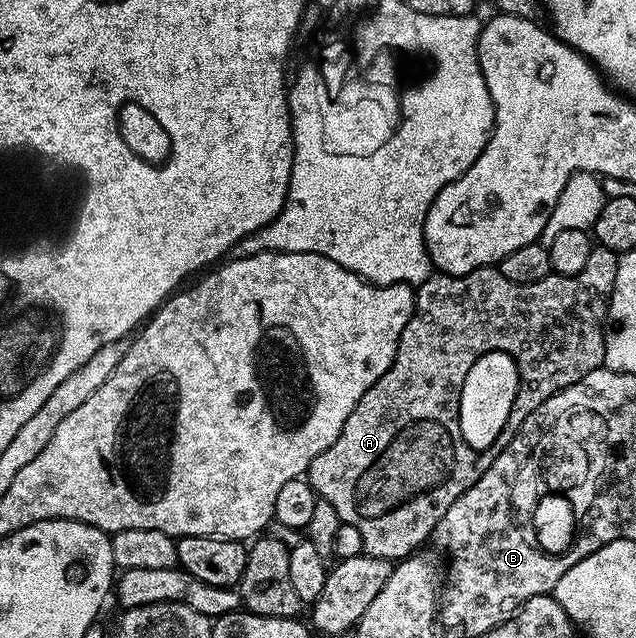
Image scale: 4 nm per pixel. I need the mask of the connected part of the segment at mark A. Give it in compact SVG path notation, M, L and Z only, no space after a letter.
M595 247L592 248L589 255L589 263L585 263L585 267L577 275L561 275L552 271L549 276L537 283L518 285L517 283L509 283L509 279L505 279L505 275L501 275L498 267L488 267L474 269L465 275L457 275L456 277L452 277L450 273L436 272L415 289L415 310L409 319L409 323L405 323L405 331L401 331L399 346L389 371L385 371L385 375L381 375L381 379L377 379L377 383L373 383L373 387L369 387L369 391L365 391L365 395L361 395L361 399L357 403L357 407L353 407L349 419L345 419L345 427L341 427L341 435L337 435L333 444L325 451L321 451L321 455L317 455L317 459L313 459L313 463L307 468L305 474L306 480L310 481L316 494L322 500L333 503L333 511L337 511L340 522L349 527L357 527L357 531L361 534L363 553L366 556L380 557L392 563L398 562L404 557L412 556L422 546L419 544L426 537L428 540L434 534L437 523L445 515L445 511L449 511L449 507L453 507L453 503L457 503L457 499L461 495L465 495L465 491L469 491L469 487L473 487L473 483L477 483L477 479L481 479L483 472L493 463L493 459L473 457L469 453L471 445L467 443L467 435L463 431L463 395L465 395L465 385L467 385L467 379L469 379L467 373L479 357L485 355L485 359L487 359L491 355L505 355L519 373L521 395L519 395L519 399L517 397L511 399L509 409L513 409L513 421L507 421L509 425L507 425L501 441L497 443L497 449L500 451L505 451L507 444L517 435L521 423L525 423L525 419L529 415L533 415L533 411L537 411L537 407L541 407L541 403L545 403L545 399L549 399L557 391L577 383L582 377L589 375L589 371L598 369L603 365L603 356L605 355L603 335L607 321L607 310L611 304L611 292L617 279L619 259L620 254L613 252L612 249Z

